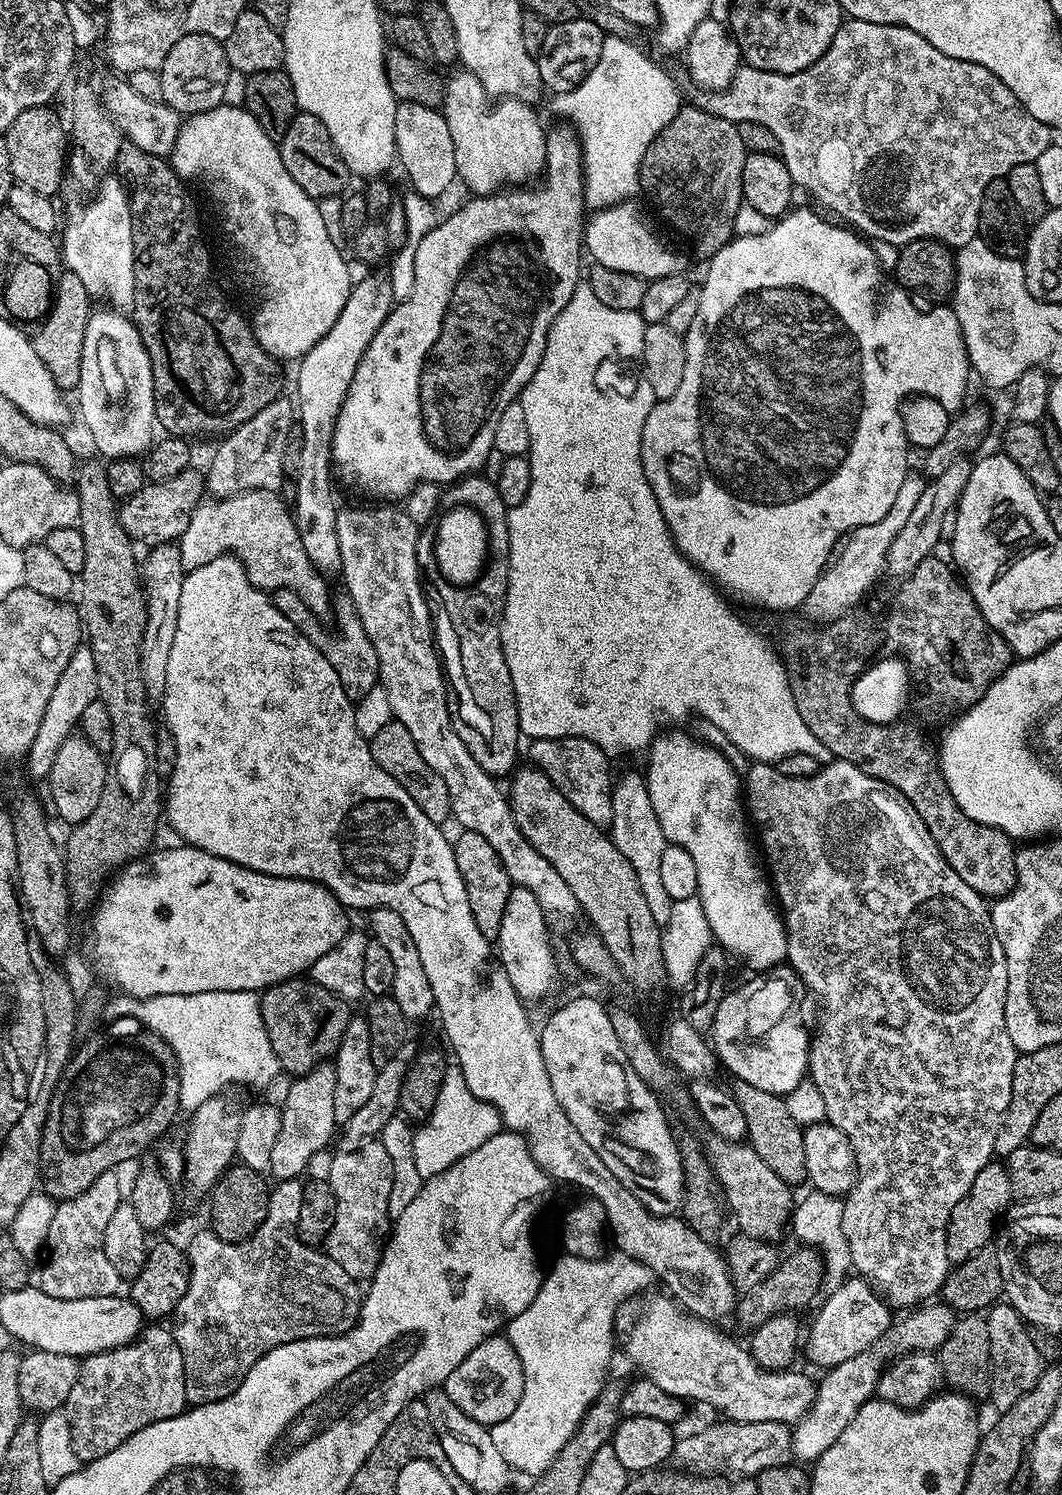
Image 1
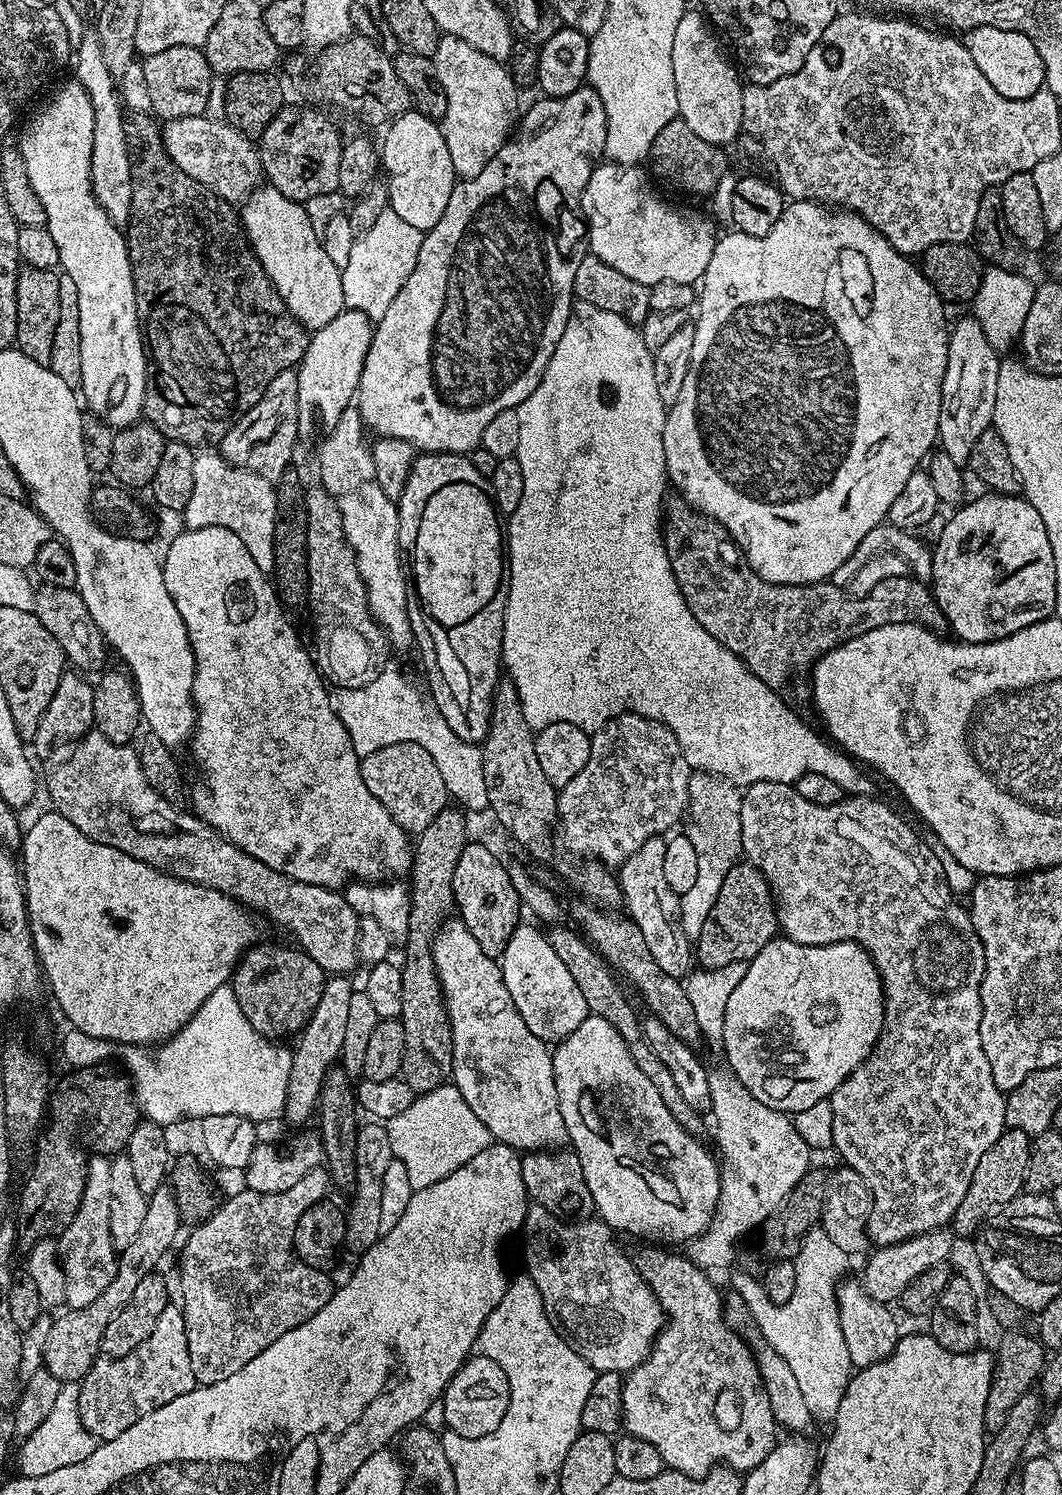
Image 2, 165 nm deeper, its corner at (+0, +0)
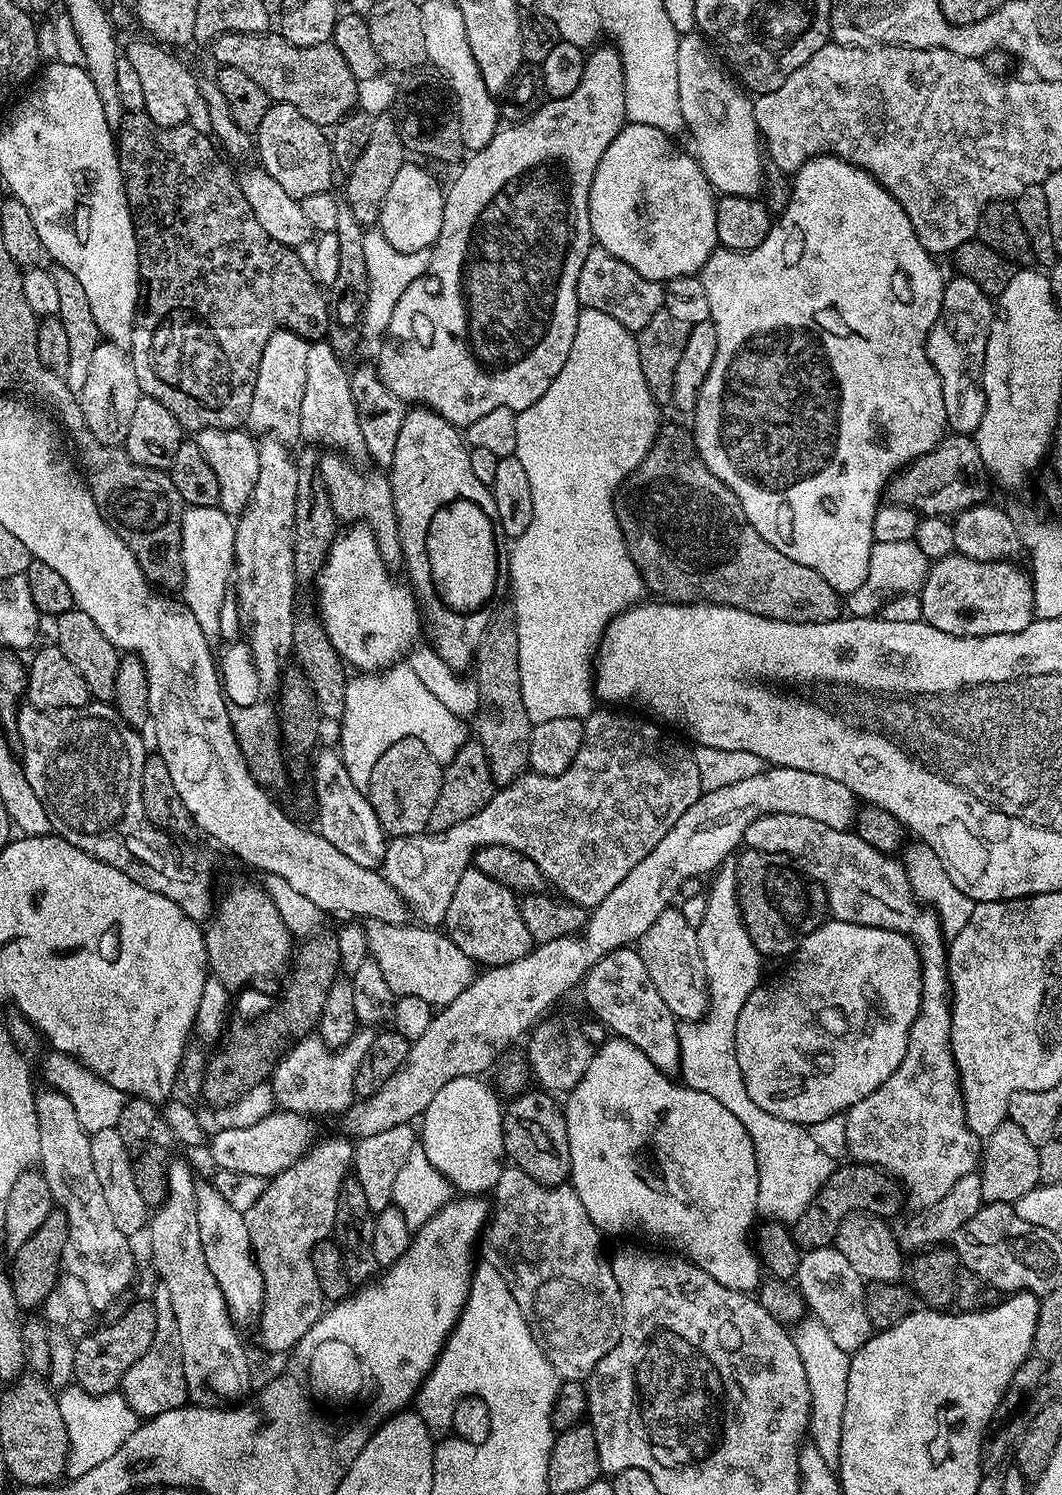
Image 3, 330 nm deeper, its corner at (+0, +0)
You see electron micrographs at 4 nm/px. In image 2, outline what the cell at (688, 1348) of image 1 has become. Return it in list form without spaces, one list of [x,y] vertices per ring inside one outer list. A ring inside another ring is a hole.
[[[532,1202],[524,1216],[522,1232],[528,1235],[524,1244],[526,1274],[538,1286],[548,1315],[562,1329],[576,1353],[597,1374],[619,1372],[627,1374],[637,1368],[650,1354],[652,1343],[664,1326],[664,1307],[650,1290],[650,1286],[638,1274],[633,1257],[616,1245],[617,1237],[609,1224],[599,1218],[569,1222],[559,1220],[541,1204]]]

